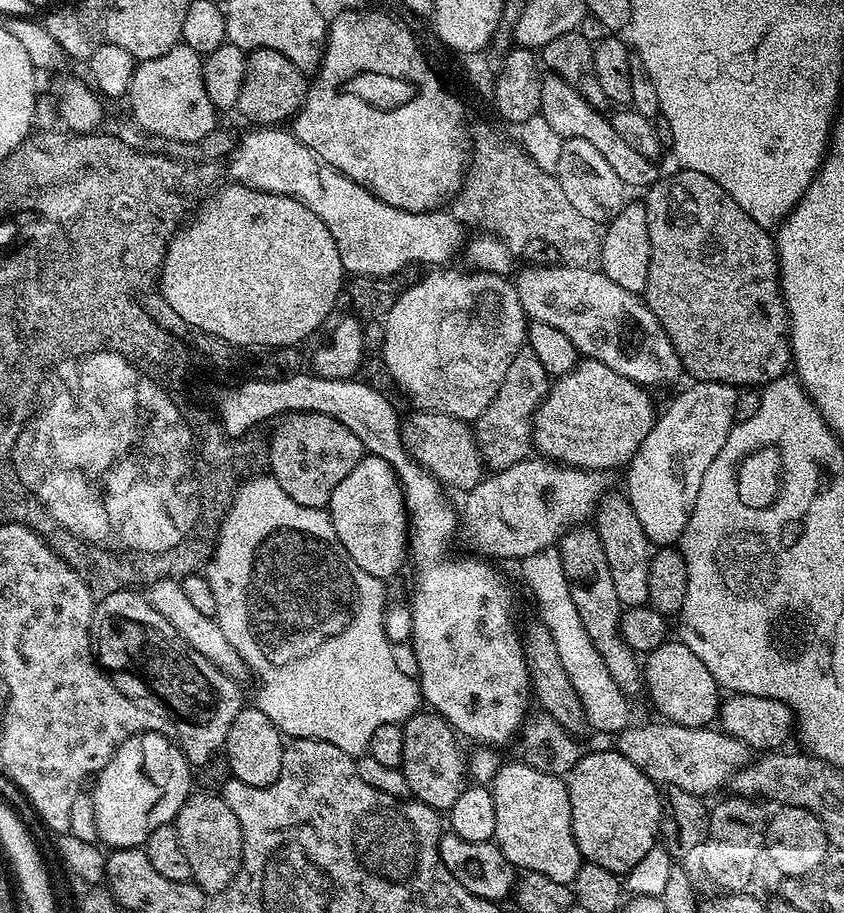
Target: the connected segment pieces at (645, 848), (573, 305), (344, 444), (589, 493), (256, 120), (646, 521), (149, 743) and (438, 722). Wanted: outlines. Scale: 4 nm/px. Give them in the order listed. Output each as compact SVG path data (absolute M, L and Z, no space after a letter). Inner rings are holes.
M615 750L604 753L585 751L566 783L570 794L572 833L580 855L587 863L606 866L606 870L617 874L627 874L658 844L656 835L660 832L660 819L663 821L666 816L666 804L656 781L638 770L630 758Z
M554 265L528 267L526 284L530 288L535 288L534 292L525 291L522 299L529 313L549 308L552 313L546 316L547 324L566 334L581 357L594 357L600 362L606 362L610 370L618 370L618 374L630 378L636 384L649 386L648 384L660 384L663 380L676 380L682 376L680 359L670 338L664 333L658 318L644 303L641 295L625 290L599 269L593 268L592 270L578 266L564 268Z
M286 412L272 426L272 441L268 444L270 475L290 498L307 508L324 508L334 494L334 486L366 455L357 436L342 422L321 412Z
M547 458L523 460L501 472L485 475L481 484L469 490L463 497L463 527L464 524L468 527L468 532L483 557L501 556L504 560L519 561L523 557L542 551L543 548L553 547L572 521L584 522L587 521L584 520L587 516L589 519L593 515L600 497L606 491L604 476L605 473L600 470L570 468L567 464Z
M253 48L247 53L246 78L242 78L242 94L238 94L236 108L252 126L280 126L291 121L299 112L306 95L306 76L278 50Z
M702 380L689 383L689 388L665 410L655 417L650 434L642 442L636 455L628 461L628 488L626 495L634 514L638 514L638 522L642 522L642 530L646 530L649 541L656 546L672 546L680 539L686 522L694 510L694 502L698 502L698 490L702 490L702 478L706 478L706 470L710 462L726 446L728 435L736 420L737 389L731 384Z
M140 732L136 736L128 736L126 742L116 747L110 762L95 777L95 780L96 785L90 789L90 795L94 810L96 840L99 843L109 844L107 847L115 850L141 847L148 841L154 830L158 830L164 824L172 824L178 810L188 801L193 791L194 772L179 743L157 732Z
M431 710L415 712L411 718L403 721L404 763L402 771L408 791L423 804L437 810L447 810L458 802L458 794L469 783L469 771L466 767L466 752L460 749L456 741L457 733L442 716Z

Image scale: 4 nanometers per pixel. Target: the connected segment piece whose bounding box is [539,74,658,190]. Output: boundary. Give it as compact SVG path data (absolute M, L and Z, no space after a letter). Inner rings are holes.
M555 74L545 75L540 82L539 115L544 116L546 122L550 122L551 129L564 140L586 140L598 150L602 150L610 166L614 166L614 170L629 189L644 190L655 184L658 179L657 161L646 158L638 154L638 150L626 146L618 130L614 130L611 119L607 115L603 116L598 109L592 108L591 102L572 84L575 83L571 79Z

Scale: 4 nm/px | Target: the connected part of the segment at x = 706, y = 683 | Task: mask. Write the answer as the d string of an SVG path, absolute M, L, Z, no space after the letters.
M669 639L659 644L653 652L647 653L642 664L642 684L646 696L648 692L665 721L687 728L702 728L717 719L722 699L721 689L710 670L706 670L702 658L698 658L694 650L690 650L690 646L679 639Z

